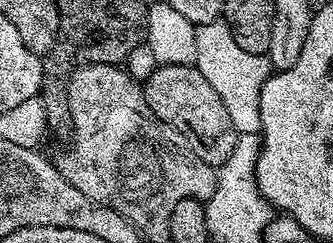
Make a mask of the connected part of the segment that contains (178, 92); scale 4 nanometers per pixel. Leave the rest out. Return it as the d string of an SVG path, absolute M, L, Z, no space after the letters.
M163 64L143 81L147 106L165 124L169 124L185 139L189 149L203 162L220 166L231 158L238 138L237 127L223 106L219 94L207 83L207 78L191 64Z

